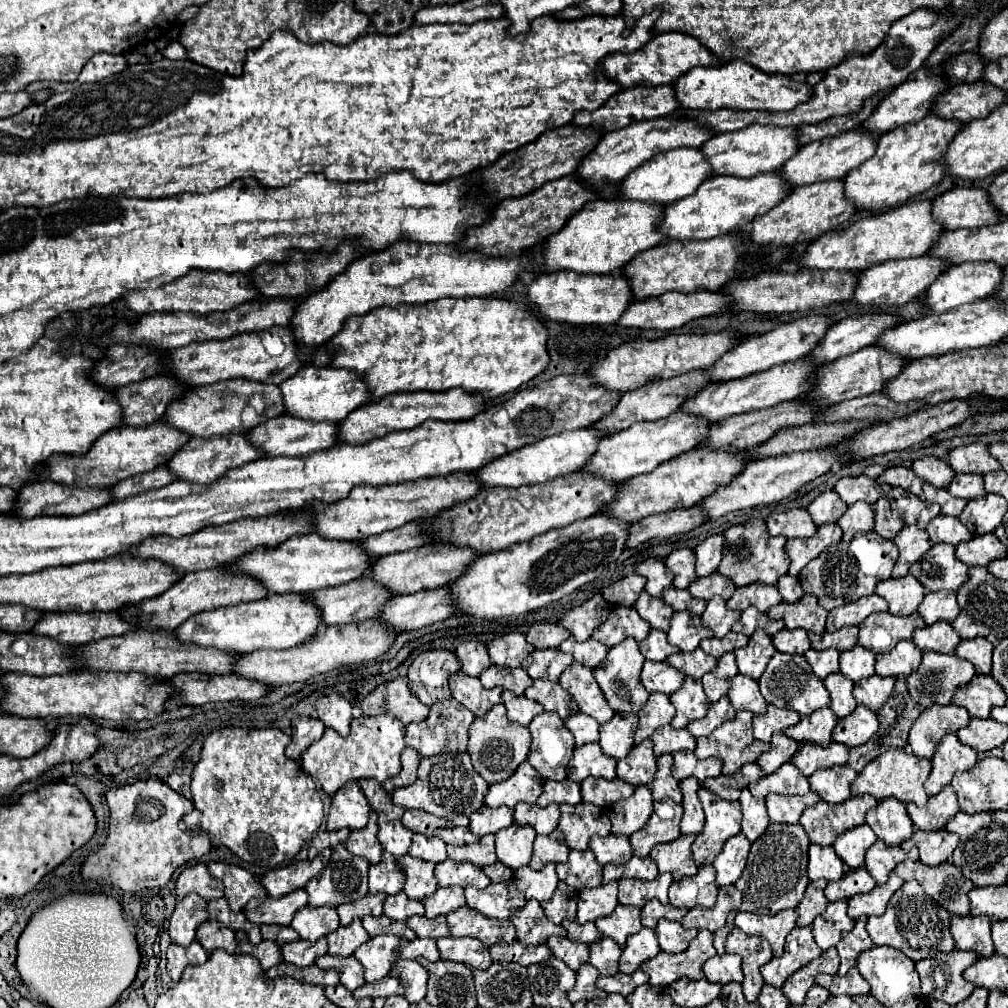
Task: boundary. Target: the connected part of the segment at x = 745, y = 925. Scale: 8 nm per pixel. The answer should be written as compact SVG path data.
M785 909L773 917L761 917L761 915L739 911L735 917L735 927L745 931L747 935L757 935L757 937L767 939L771 943L773 955L781 957L785 937L795 927L795 919L797 919L795 909Z

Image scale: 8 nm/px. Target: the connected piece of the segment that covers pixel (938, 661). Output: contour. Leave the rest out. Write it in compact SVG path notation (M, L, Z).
M927 651L923 653L923 663L921 667L911 673L907 677L907 689L911 693L911 697L921 705L921 707L931 707L933 703L939 703L939 705L947 705L951 703L951 697L955 693L955 689L961 685L961 683L969 683L969 679L973 679L975 675L975 667L973 663L969 663L967 659L961 659L953 653L935 653L935 651Z

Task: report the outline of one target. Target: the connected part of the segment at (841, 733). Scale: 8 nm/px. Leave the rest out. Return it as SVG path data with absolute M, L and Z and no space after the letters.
M857 705L851 715L839 719L837 727L833 729L833 741L847 747L857 747L867 743L867 739L877 733L877 727L877 715L863 705Z

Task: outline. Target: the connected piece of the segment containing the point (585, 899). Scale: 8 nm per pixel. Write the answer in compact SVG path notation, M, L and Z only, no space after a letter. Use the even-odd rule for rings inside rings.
M617 881L599 885L595 889L583 889L579 893L577 903L577 921L589 923L599 917L607 917L615 907L617 907Z

